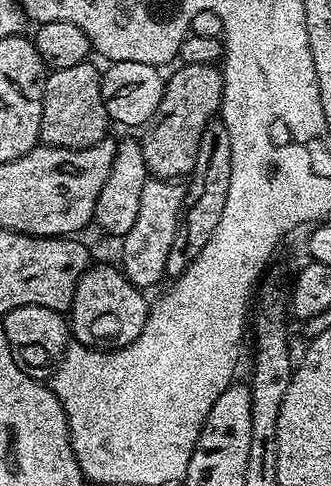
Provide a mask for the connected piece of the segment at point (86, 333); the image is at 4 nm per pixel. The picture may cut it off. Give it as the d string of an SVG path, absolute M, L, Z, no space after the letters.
M93 264L78 279L70 310L70 333L81 345L102 349L129 345L142 335L142 327L146 327L150 301L144 298L145 290L139 289L123 268L113 265Z

